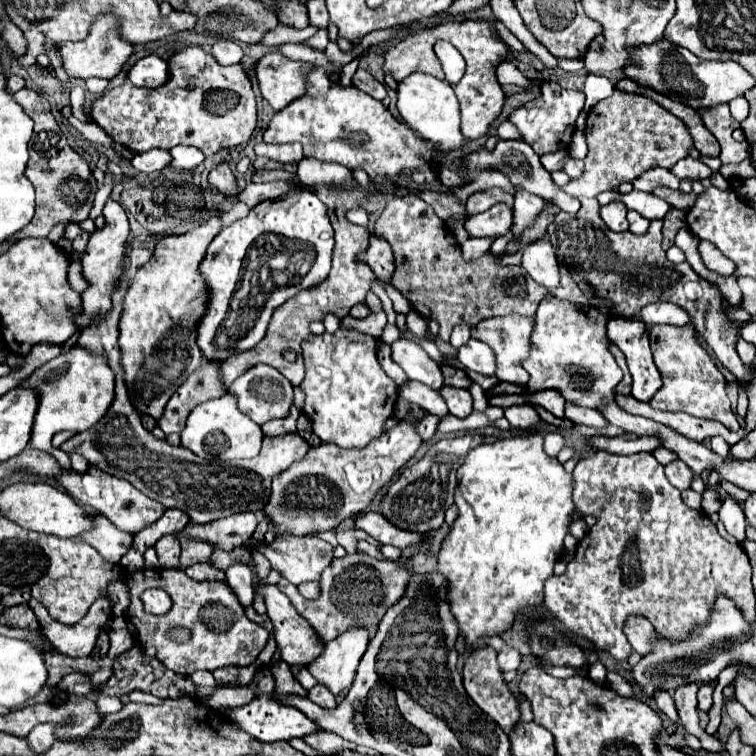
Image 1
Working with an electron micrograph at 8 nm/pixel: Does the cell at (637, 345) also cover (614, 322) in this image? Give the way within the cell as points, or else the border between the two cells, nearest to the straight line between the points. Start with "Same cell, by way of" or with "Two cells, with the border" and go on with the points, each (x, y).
Same cell, by way of (636, 346), (623, 346)

